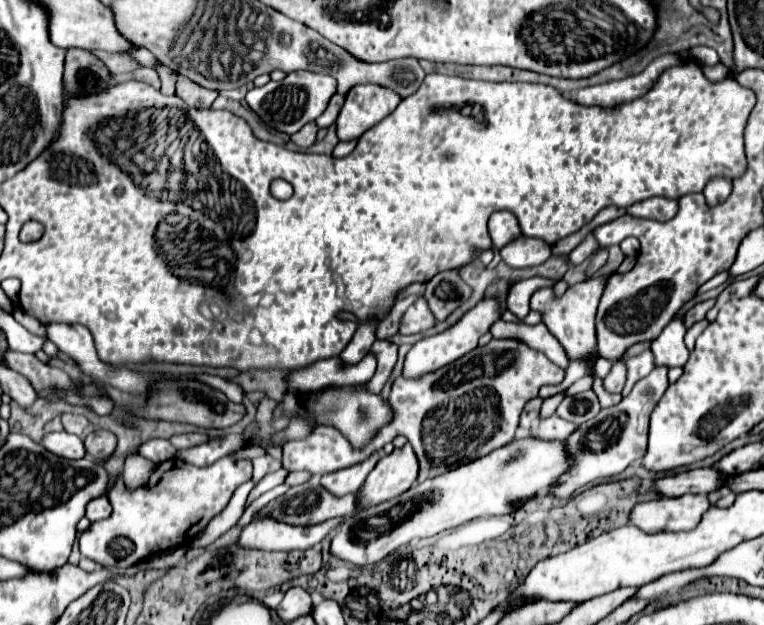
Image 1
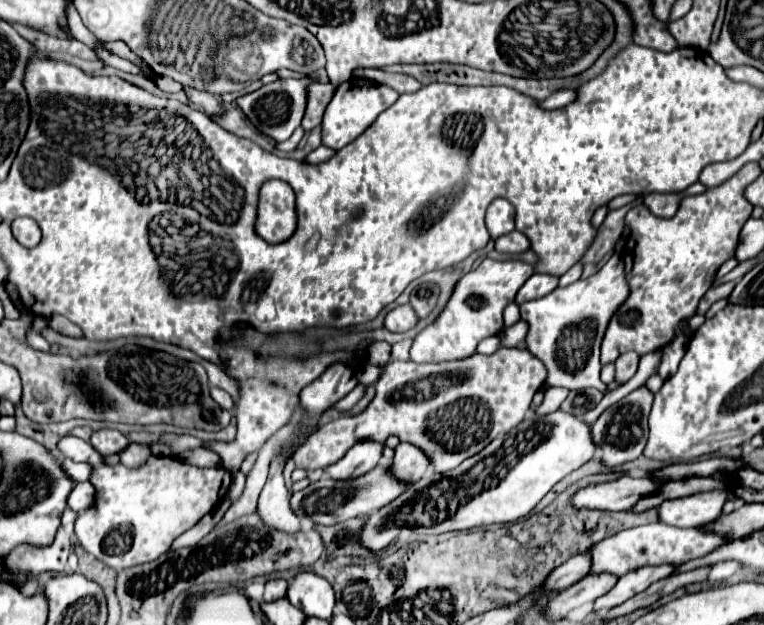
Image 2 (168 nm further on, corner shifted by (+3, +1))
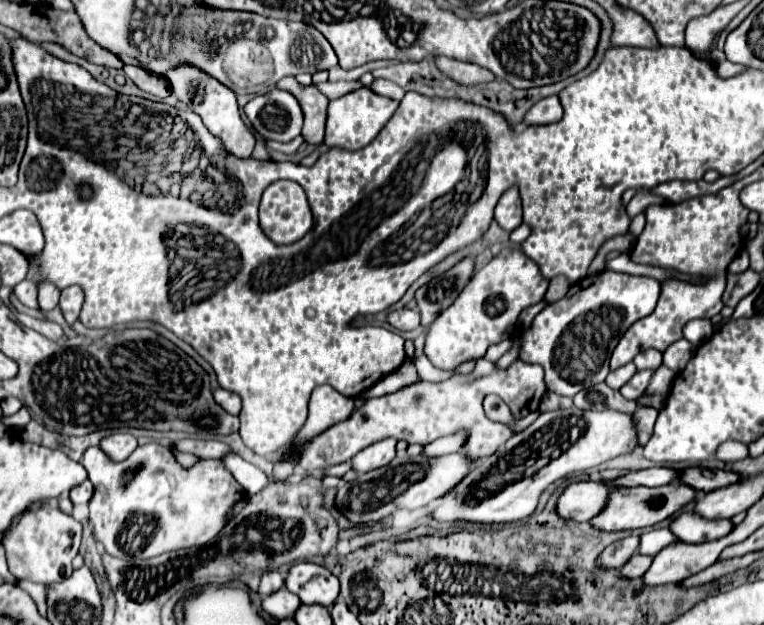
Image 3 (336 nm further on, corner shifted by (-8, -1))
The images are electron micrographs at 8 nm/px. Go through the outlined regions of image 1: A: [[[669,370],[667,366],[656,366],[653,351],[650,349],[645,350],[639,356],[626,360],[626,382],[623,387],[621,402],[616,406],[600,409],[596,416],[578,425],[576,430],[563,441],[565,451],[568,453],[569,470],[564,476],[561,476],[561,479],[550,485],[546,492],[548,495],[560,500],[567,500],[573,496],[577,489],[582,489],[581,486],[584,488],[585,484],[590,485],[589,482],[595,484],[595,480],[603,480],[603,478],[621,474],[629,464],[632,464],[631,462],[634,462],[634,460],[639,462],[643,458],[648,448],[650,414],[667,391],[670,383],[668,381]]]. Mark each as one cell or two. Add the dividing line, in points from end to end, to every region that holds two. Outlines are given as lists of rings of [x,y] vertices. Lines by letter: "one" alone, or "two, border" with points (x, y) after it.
A: two, border (655, 365), (647, 375), (642, 377), (622, 397)

